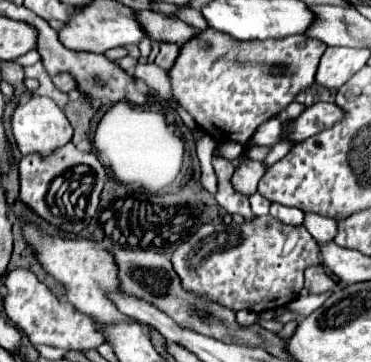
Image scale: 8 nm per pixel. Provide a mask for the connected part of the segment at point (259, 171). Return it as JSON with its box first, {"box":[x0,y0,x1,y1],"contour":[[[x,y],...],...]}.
{"box":[232,158,266,196],"contour":[[[250,158],[242,160],[240,168],[236,168],[232,176],[232,186],[236,192],[242,192],[244,196],[252,196],[256,192],[258,180],[266,174],[266,167],[262,161],[252,161]]]}

